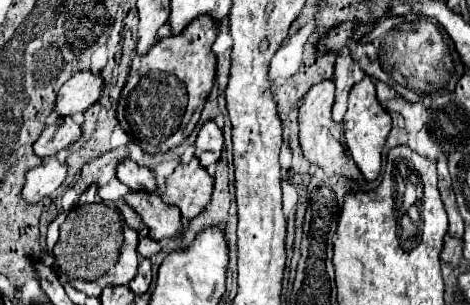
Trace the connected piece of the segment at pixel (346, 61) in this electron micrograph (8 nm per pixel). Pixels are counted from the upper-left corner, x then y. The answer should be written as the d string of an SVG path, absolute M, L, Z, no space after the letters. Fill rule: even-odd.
M343 49L337 55L335 61L335 85L337 85L337 95L335 95L335 105L333 105L333 119L337 123L343 121L343 115L347 111L347 95L353 83L361 81L365 77L365 71L351 59L349 49Z

